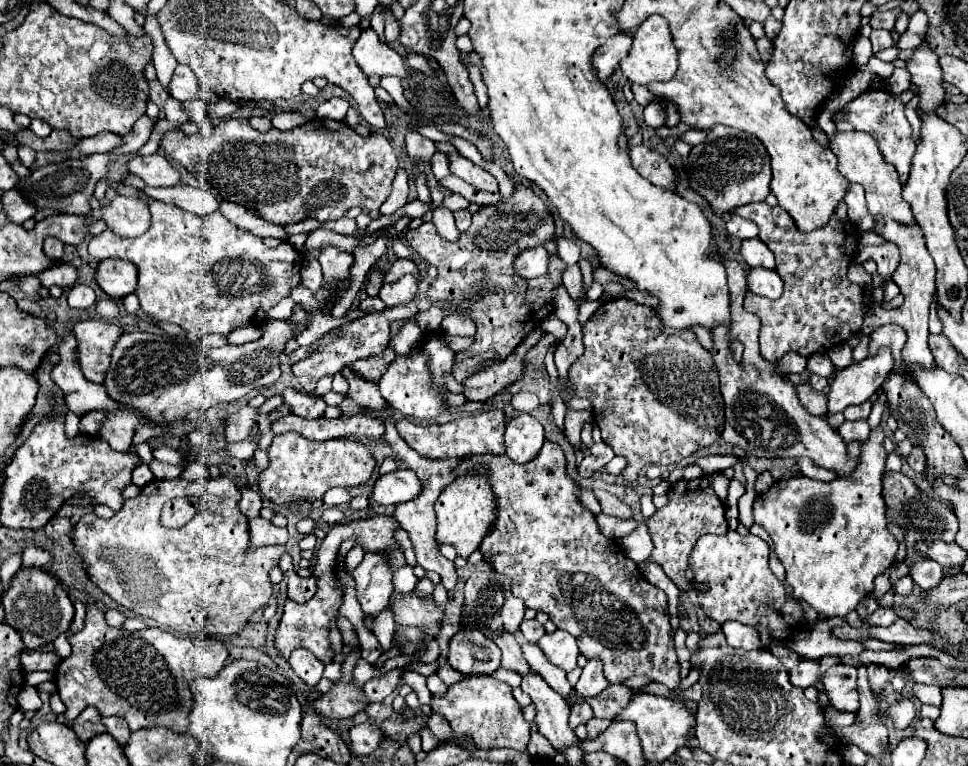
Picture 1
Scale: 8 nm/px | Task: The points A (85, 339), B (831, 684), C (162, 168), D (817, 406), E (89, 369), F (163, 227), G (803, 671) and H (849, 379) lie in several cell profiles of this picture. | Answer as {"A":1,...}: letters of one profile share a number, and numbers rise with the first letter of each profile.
{"A":1,"B":2,"C":3,"D":4,"E":1,"F":5,"G":6,"H":7}

